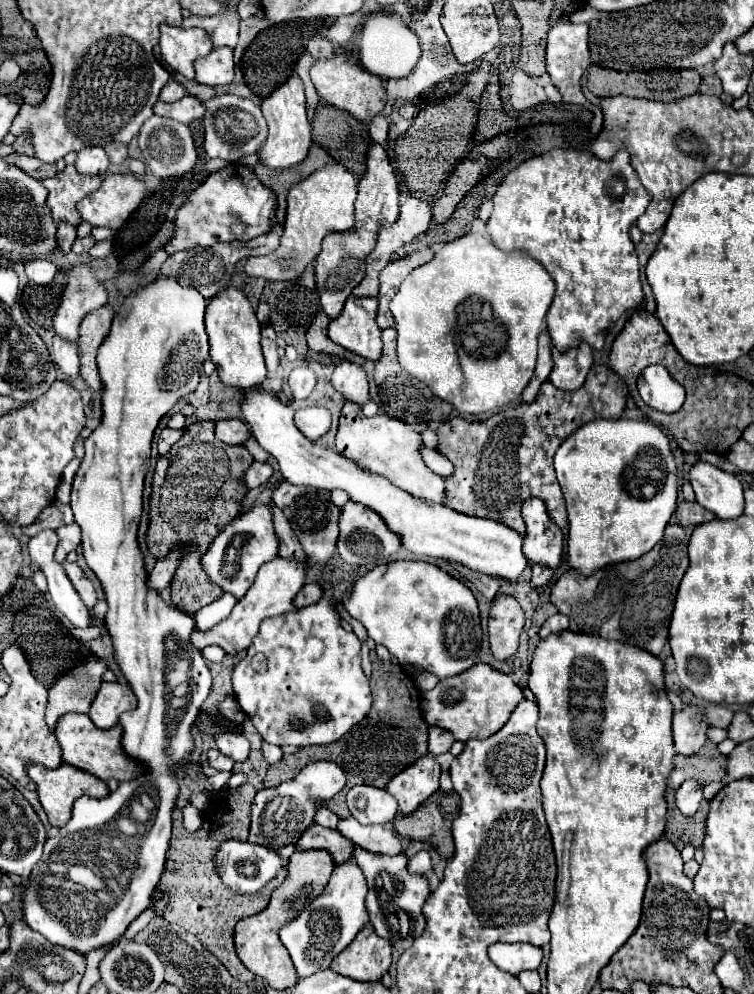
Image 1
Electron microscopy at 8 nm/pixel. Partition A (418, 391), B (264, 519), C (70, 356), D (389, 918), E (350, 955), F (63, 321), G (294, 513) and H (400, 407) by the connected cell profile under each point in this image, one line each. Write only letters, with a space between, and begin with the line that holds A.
A H
B
C
D
E
F
G

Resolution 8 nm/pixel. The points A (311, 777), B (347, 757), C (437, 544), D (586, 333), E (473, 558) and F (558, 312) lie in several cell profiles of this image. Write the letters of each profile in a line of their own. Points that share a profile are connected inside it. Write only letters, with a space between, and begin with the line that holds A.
A
B
C E
D F

